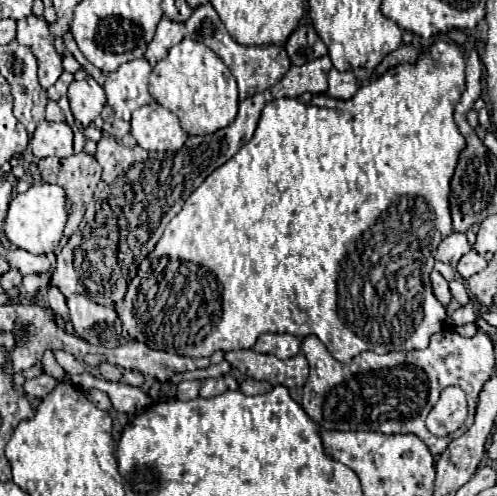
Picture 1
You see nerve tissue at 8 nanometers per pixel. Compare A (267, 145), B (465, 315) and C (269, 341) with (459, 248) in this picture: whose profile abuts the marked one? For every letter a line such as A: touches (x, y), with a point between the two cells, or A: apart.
A: touches (438, 245)
B: apart
C: apart

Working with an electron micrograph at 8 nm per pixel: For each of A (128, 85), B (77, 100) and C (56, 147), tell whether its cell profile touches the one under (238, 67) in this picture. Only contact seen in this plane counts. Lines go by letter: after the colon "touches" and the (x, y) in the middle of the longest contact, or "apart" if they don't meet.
A: apart
B: apart
C: apart

